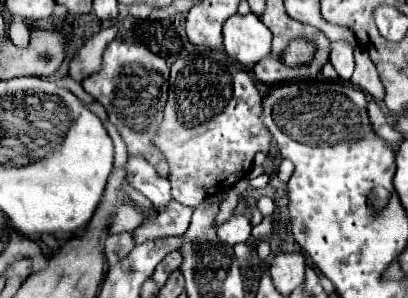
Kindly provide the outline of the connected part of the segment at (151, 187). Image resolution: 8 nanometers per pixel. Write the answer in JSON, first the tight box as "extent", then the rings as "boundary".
{"extent":[127,157,171,209],"boundary":[[[129,157],[127,161],[127,177],[135,189],[139,189],[145,197],[153,201],[157,209],[165,209],[171,197],[171,183],[157,175],[155,167],[151,167],[143,157]]]}

